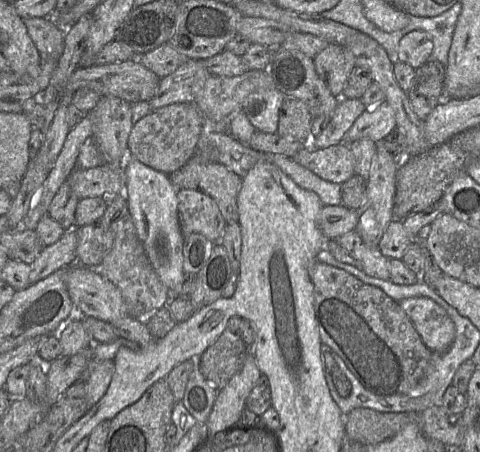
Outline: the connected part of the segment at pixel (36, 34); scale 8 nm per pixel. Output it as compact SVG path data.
M34 17L23 19L28 35L43 62L57 62L65 45L65 32L52 19Z

